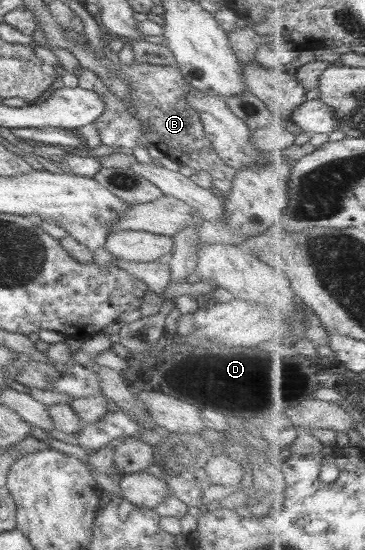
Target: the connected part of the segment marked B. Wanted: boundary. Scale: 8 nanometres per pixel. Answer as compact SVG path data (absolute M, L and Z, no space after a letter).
M63 28L61 31L69 41L73 42L75 47L89 51L93 55L93 59L97 61L97 65L101 65L101 69L107 69L111 75L124 81L130 87L130 97L128 97L128 103L125 104L124 101L120 101L119 97L115 97L105 87L104 81L93 72L81 67L69 71L71 75L77 77L78 86L81 89L98 93L105 102L105 109L91 123L93 129L96 129L98 133L101 145L121 147L125 155L132 155L132 149L139 143L153 145L157 151L161 151L165 157L179 166L183 165L183 167L190 167L196 172L205 171L208 173L212 184L210 189L219 196L224 196L229 191L236 170L225 165L211 149L209 139L205 138L203 132L201 117L188 106L186 101L186 95L194 90L181 77L179 69L174 64L161 66L132 63L125 66L119 63L118 67L114 67L105 57L101 58L93 53L86 37L69 32L69 30L63 30Z

